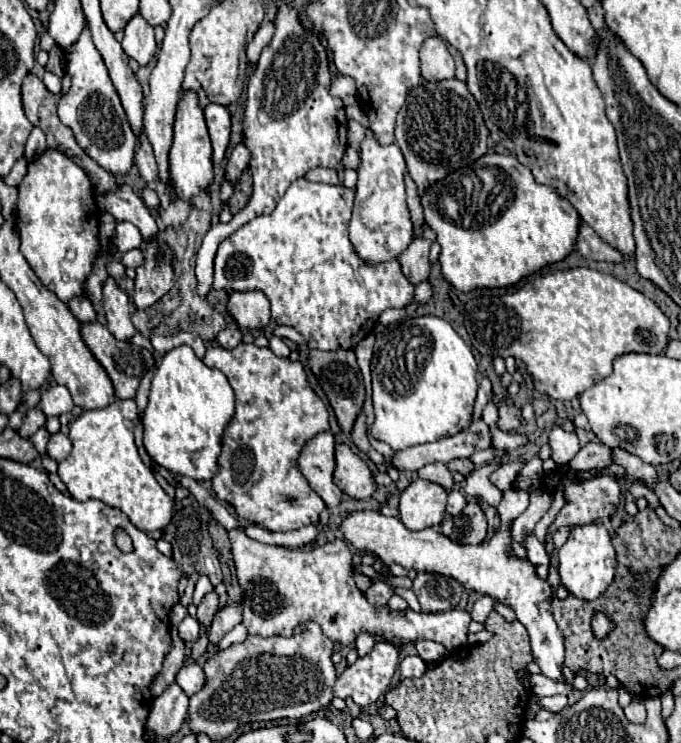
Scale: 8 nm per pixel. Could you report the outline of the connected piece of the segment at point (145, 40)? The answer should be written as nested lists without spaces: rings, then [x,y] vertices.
[[[139,14],[131,18],[131,22],[125,26],[125,38],[121,46],[129,58],[135,58],[139,62],[139,66],[147,66],[157,54],[157,42],[153,36],[153,28],[147,26],[147,22],[139,18]]]

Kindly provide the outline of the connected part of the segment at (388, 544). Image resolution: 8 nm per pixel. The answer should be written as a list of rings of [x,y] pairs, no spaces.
[[[379,510],[347,512],[345,516],[339,518],[337,528],[341,532],[341,538],[349,546],[353,546],[359,552],[367,552],[367,554],[381,558],[387,566],[397,562],[407,570],[437,572],[437,574],[455,578],[467,590],[473,590],[477,594],[487,594],[495,602],[509,606],[515,612],[517,620],[529,632],[533,660],[541,668],[543,676],[566,684],[562,675],[563,654],[565,654],[563,640],[565,638],[561,630],[557,628],[557,622],[551,612],[551,600],[555,598],[555,592],[547,584],[547,580],[537,576],[535,566],[531,562],[519,560],[517,556],[511,554],[513,538],[505,524],[501,524],[501,532],[495,534],[491,540],[485,540],[475,546],[457,544],[435,528],[425,528],[419,532],[407,530],[399,518],[387,518]]]

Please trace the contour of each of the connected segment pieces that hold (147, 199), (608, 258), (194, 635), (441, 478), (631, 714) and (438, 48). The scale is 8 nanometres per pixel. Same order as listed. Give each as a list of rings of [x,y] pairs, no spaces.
[[[141,188],[141,190],[139,190],[139,198],[141,198],[153,212],[159,212],[159,198],[157,198],[157,194],[155,194],[153,190]]]
[[[581,224],[581,230],[579,230],[579,236],[577,236],[575,248],[587,260],[613,262],[613,264],[621,264],[623,262],[623,254],[617,248],[613,248],[611,244],[607,244],[603,238],[599,238],[595,234],[595,230],[591,226],[587,226],[587,224]]]
[[[185,616],[185,620],[177,626],[179,636],[183,638],[183,642],[195,642],[199,638],[199,622],[193,616]]]
[[[431,462],[431,464],[423,466],[421,470],[417,470],[417,474],[419,474],[419,478],[431,480],[435,484],[441,484],[445,490],[451,490],[451,486],[453,486],[451,472],[447,470],[447,466],[443,462]]]
[[[631,702],[627,708],[625,708],[625,716],[629,722],[633,724],[643,724],[647,720],[647,712],[645,712],[645,706],[639,704],[639,702]]]
[[[427,38],[421,46],[421,76],[425,80],[451,80],[455,78],[455,62],[447,52],[447,46],[441,38]]]

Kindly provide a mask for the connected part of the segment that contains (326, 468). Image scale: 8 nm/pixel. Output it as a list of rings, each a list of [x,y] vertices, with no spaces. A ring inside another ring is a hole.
[[[319,432],[309,438],[301,448],[297,466],[329,508],[335,508],[341,502],[341,490],[333,484],[335,438],[331,432]]]

